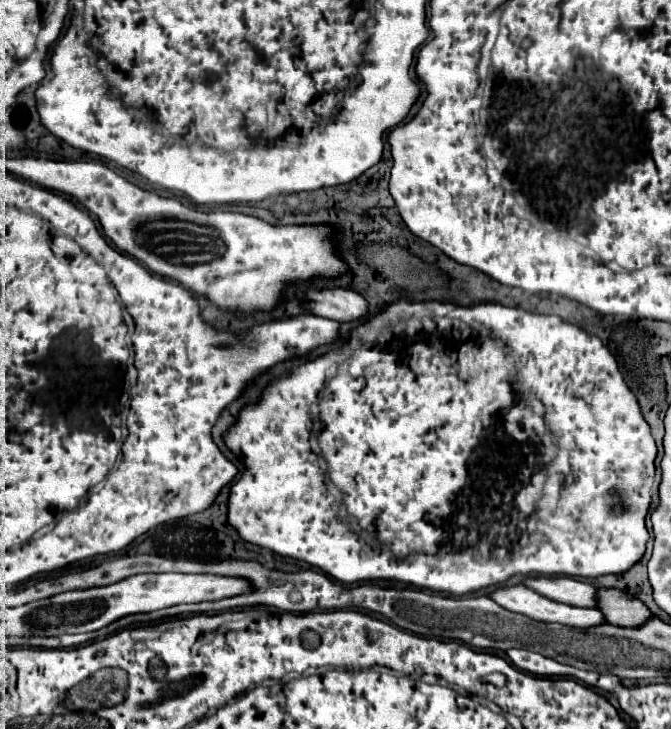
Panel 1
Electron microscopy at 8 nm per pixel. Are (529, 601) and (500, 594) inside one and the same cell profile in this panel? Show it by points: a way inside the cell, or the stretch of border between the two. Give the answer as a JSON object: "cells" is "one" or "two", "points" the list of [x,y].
{"cells":"one","points":[[525,595]]}

